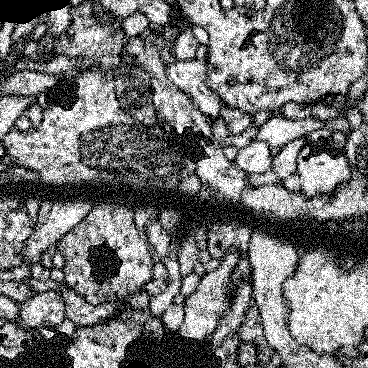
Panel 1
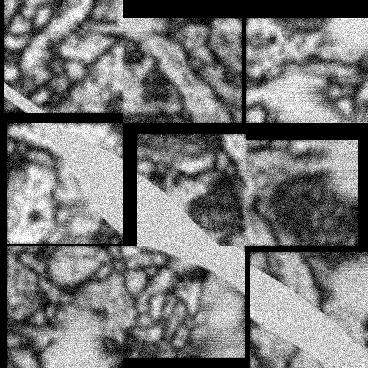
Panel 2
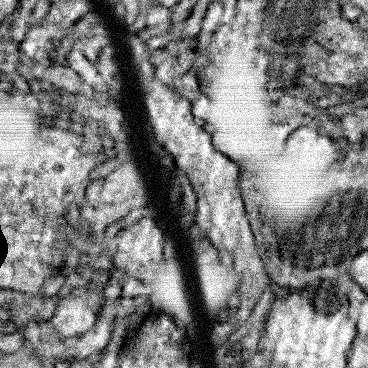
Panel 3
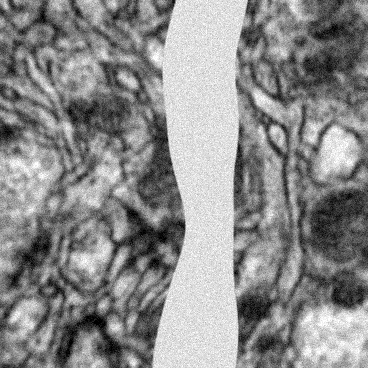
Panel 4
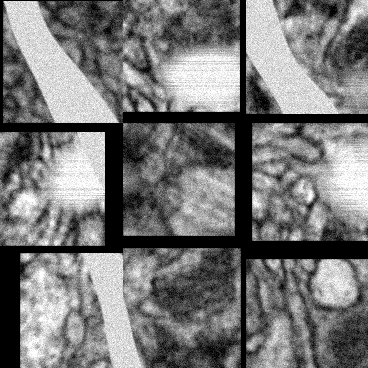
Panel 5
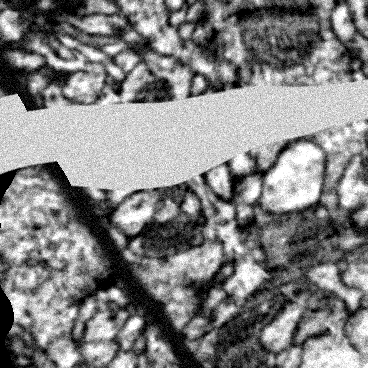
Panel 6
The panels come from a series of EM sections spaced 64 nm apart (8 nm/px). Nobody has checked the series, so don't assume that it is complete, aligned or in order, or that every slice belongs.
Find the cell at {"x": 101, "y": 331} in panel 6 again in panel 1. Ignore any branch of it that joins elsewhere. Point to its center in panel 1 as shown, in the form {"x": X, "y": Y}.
{"x": 49, "y": 307}

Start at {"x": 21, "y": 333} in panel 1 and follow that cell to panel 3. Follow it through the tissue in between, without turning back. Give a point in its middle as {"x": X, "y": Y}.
{"x": 31, "y": 367}

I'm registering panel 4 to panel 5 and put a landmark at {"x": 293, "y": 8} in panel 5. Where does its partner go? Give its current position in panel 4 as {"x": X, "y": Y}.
{"x": 127, "y": 268}

